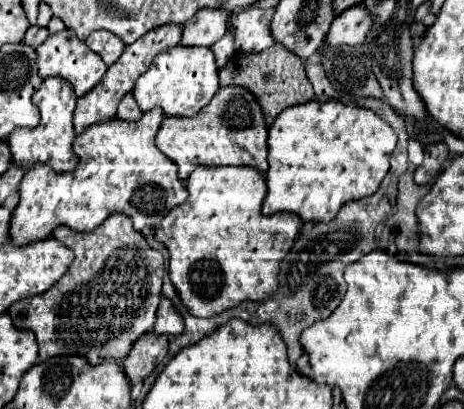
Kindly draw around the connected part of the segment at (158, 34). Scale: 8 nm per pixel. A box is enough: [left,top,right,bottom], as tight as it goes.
[73,23,183,133]

